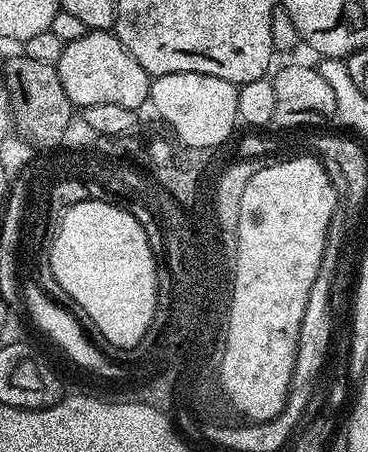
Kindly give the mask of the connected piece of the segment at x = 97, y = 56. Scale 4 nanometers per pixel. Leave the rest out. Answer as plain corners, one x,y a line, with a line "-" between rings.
87,32
79,40
66,42
63,56
56,64
63,92
73,101
74,107
84,108
95,104
123,104
123,108
137,110
149,102
150,74
123,48
113,32

